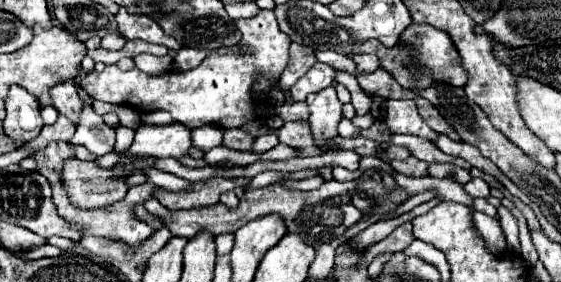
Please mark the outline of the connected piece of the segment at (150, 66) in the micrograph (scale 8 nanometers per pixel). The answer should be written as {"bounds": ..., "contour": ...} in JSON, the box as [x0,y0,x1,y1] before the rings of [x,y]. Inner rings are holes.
{"bounds":[136,53,172,75],"contour":[[[142,53],[142,55],[136,57],[136,65],[148,75],[162,75],[162,73],[170,71],[172,55],[156,57],[156,55],[150,55],[150,53]]]}

